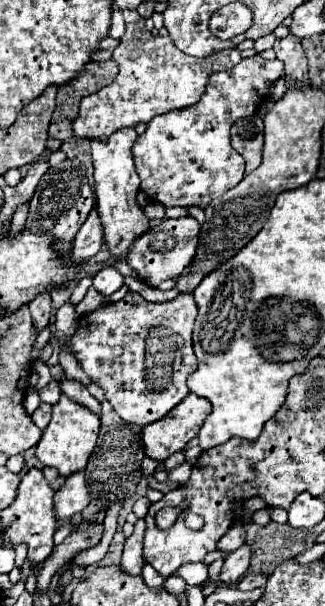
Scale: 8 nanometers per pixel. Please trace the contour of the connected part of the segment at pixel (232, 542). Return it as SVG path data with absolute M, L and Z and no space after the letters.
M230 528L218 542L218 550L222 552L232 552L236 550L240 544L246 542L246 534L244 534L244 528Z

